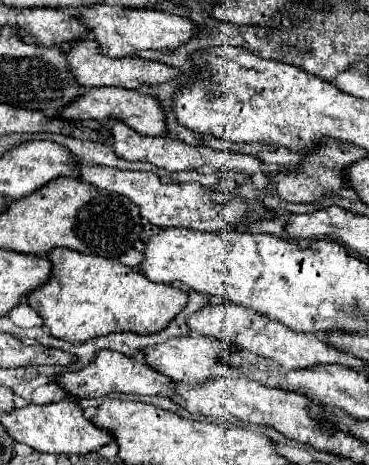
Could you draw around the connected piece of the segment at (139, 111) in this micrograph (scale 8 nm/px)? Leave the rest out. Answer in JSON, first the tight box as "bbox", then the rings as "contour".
{"bbox":[63,87,167,137],"contour":[[[87,87],[85,93],[65,107],[63,115],[73,121],[83,121],[83,119],[119,119],[127,123],[131,129],[139,131],[141,135],[151,135],[151,137],[161,137],[167,133],[167,121],[165,113],[161,109],[161,103],[151,97],[143,95],[139,91],[129,91],[129,89],[117,89],[117,87]]]}

